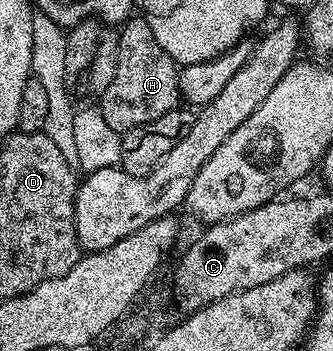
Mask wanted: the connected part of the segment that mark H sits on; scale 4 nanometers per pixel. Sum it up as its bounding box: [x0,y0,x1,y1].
[97,16,180,132]

